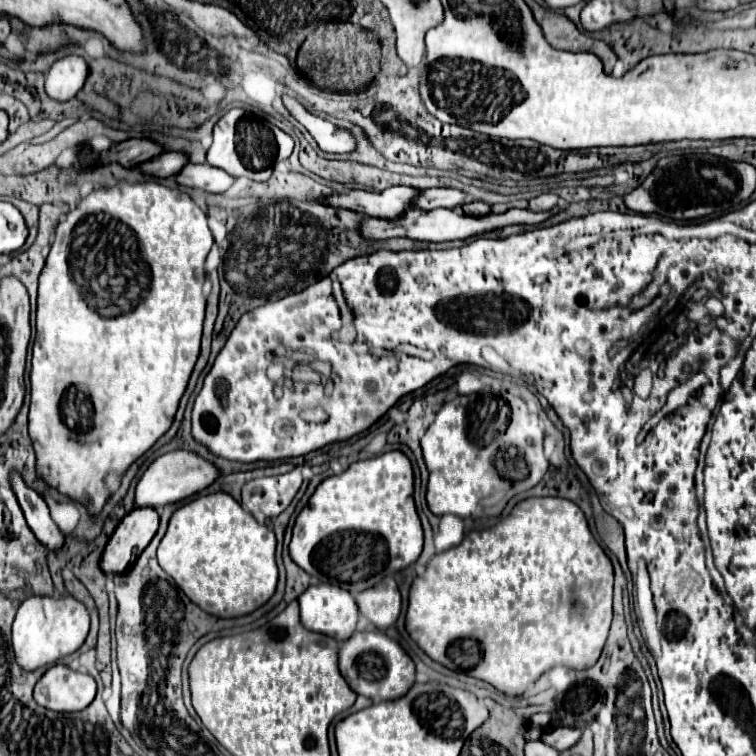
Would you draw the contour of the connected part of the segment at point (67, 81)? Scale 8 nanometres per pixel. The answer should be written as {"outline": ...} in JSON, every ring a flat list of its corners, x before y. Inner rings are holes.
{"outline":[[75,54,63,56,47,72,45,92,53,100,65,102,83,88,85,78,87,78,87,62]]}

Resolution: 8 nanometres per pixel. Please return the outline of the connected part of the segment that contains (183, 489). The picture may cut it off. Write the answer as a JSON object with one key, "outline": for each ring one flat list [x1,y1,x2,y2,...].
{"outline":[[185,450,167,452,163,456,159,456,157,460,153,460,151,466,143,472,141,480,137,482,135,508,159,510,159,508,163,508,167,504,179,502,179,500,183,500,187,496,193,496,195,492,207,488,217,476,219,476,217,468,211,462,205,462,203,458,199,458,193,452,185,452]]}

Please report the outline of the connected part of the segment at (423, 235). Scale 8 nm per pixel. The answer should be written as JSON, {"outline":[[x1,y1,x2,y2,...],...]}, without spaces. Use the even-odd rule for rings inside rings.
{"outline":[[555,206,547,212,533,212,529,208,519,210,519,208,511,208,505,214,487,214,487,216,465,216,459,210,449,210,449,208,439,208,439,210,419,210,415,208,415,212,411,212,411,216,407,216,407,220,375,220,375,218,365,218,363,222,363,236,371,236,371,238,389,238,389,236,407,236,413,240,429,240,429,242,445,242,445,240,465,240,469,236,479,236,483,232,489,230,497,230,509,224,541,224,545,220,549,220,551,216,559,214,563,210,563,206]]}

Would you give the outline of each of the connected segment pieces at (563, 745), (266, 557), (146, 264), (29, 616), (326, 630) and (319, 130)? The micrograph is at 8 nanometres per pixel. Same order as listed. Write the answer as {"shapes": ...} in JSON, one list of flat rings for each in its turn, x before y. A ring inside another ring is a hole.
{"shapes":[[[561,726,561,728,555,728,553,732,541,736,541,740,545,744,553,746,559,752,573,748,579,742,579,738,581,738,581,728,571,728,571,726]],[[225,492,207,494,181,506,169,520,157,560,199,608,219,618,237,618,257,610,277,586,273,530,259,524]],[[119,180,117,186,101,186,97,190,93,190,89,196,85,196,75,210,67,212,65,220,61,220,55,228,55,242,51,246,51,252,49,252,49,258,47,258,47,264,39,276,38,283,38,296,37,296,37,311,36,311,36,336,35,342,33,342,33,360,31,360,31,408,29,408,29,436,33,440,33,446,35,446,35,452,37,452,37,474,49,482,53,488,57,488,61,494,67,494,71,496,73,500,77,502,87,502,91,508,91,512,99,512,103,508,103,504,107,502,109,498,109,490,105,490,105,484,103,484,103,476,109,472,109,470,117,470,117,472,125,472,141,454,145,454,171,426,173,418,175,418,175,412,177,412,177,406,179,406,179,400,187,388,187,382,189,382,189,376,193,372,193,366,199,358,199,344,201,344,201,328,203,328,203,318,205,318,205,306,207,306,207,300,205,300,205,294,201,290,201,286,205,284,205,258,209,254,213,246,213,236,211,236,211,230,207,226,207,214,187,196,183,194,181,190,177,188,167,188,167,186,161,186,157,182,125,182,125,180],[69,388,75,388,77,394,67,394]],[[65,594,61,598,57,596,29,596,17,610,15,622,13,622,13,650,15,650,15,658,19,660,19,666,27,668,27,670,35,670,47,664,55,664,57,660,61,660,67,654,73,654,75,650,81,648,81,644,85,642,89,632,89,612,85,608,83,602,79,602,77,598,73,598,71,594]],[[317,584,317,586,309,586,297,600,301,606,301,624,307,630,327,634,327,636,335,638,337,642,347,640,347,636,351,636,355,632,359,618,357,595,349,594,347,590,343,590,335,584]],[[283,96,283,104,307,128,323,152,353,152,357,148,357,140,349,128,339,128,333,122,311,114,293,96]]]}

